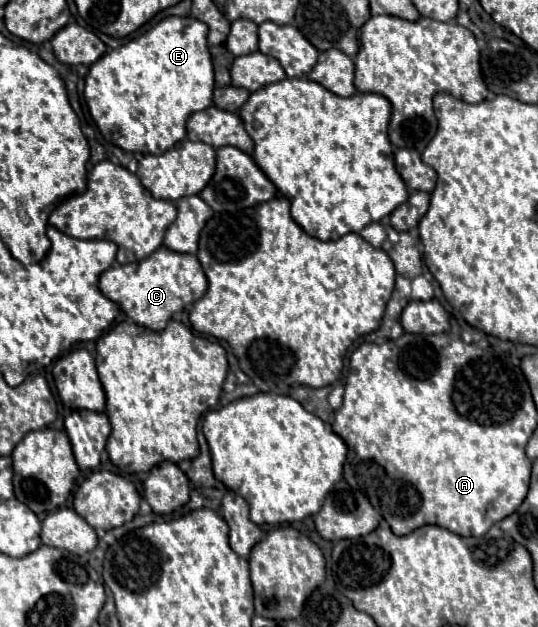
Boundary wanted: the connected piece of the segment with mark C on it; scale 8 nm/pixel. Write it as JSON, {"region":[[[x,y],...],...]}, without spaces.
{"region":[[[161,246],[141,262],[111,266],[105,270],[101,274],[99,288],[109,300],[117,302],[135,324],[149,330],[163,330],[175,312],[195,304],[205,294],[207,278],[197,256],[179,254]]]}

